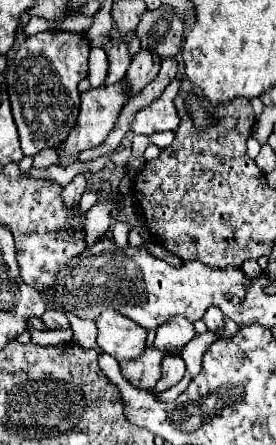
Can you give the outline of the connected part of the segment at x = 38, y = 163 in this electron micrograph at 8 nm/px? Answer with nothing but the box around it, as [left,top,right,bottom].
[34,149,58,167]

